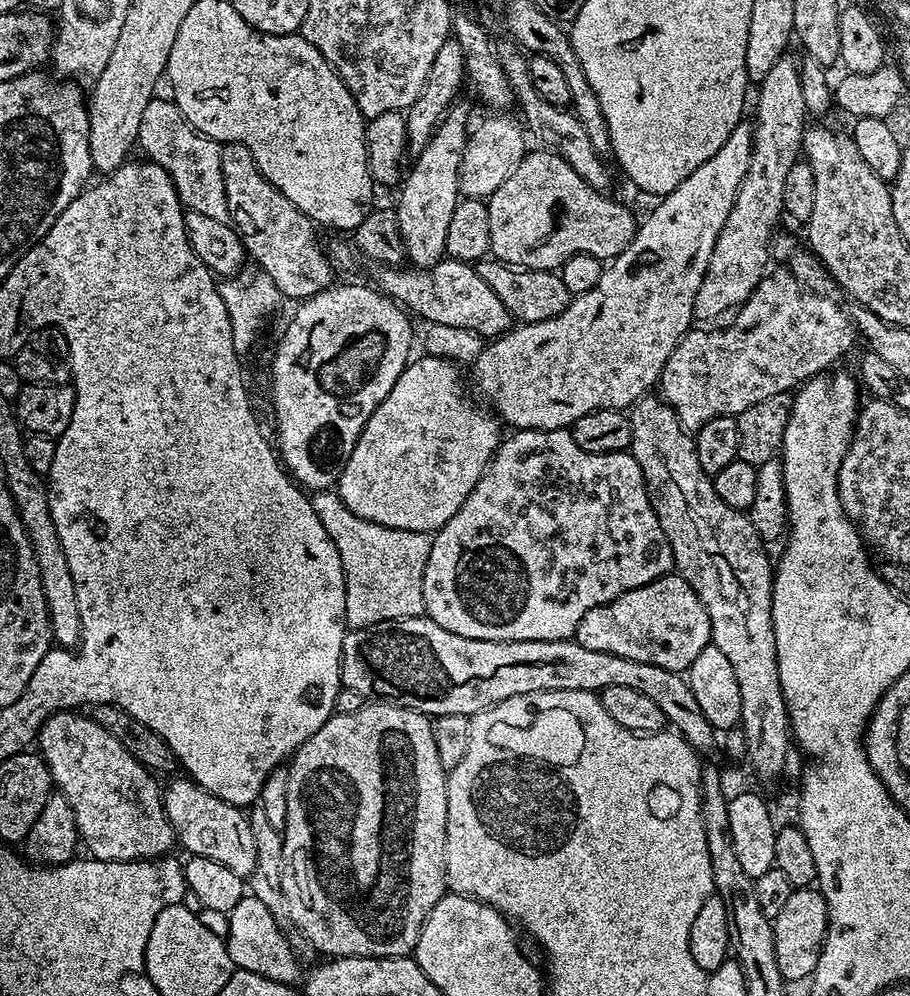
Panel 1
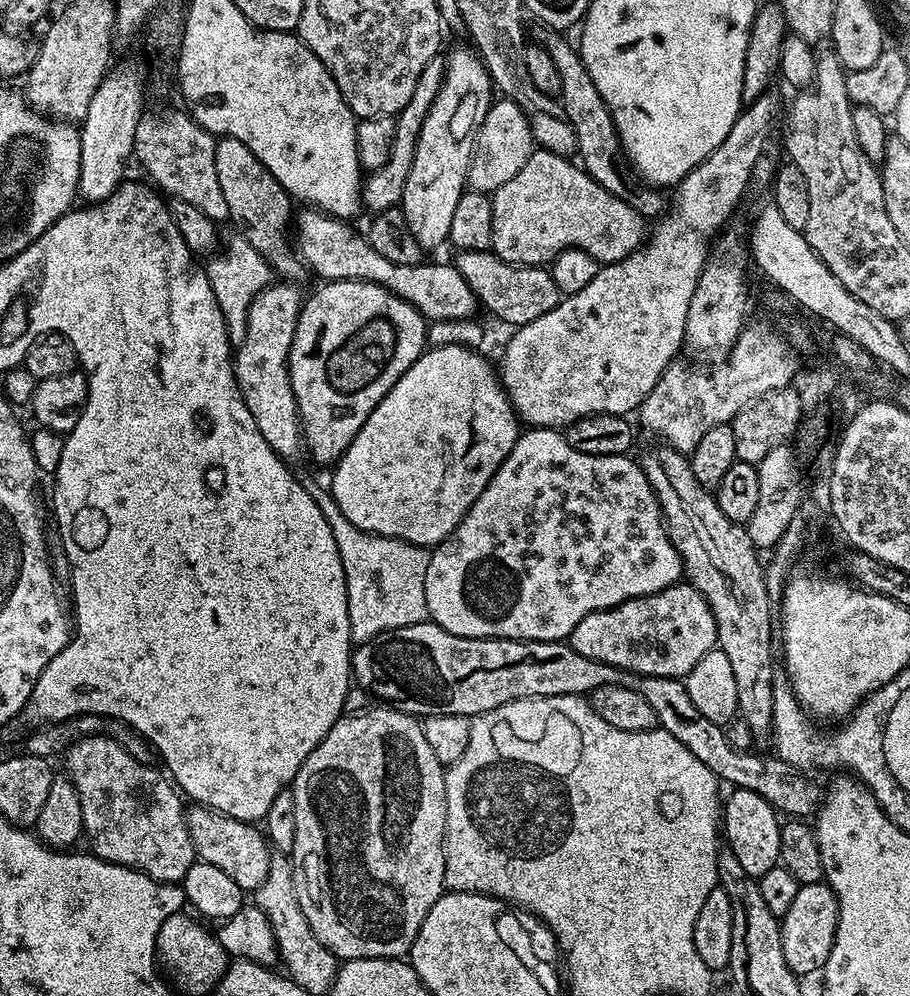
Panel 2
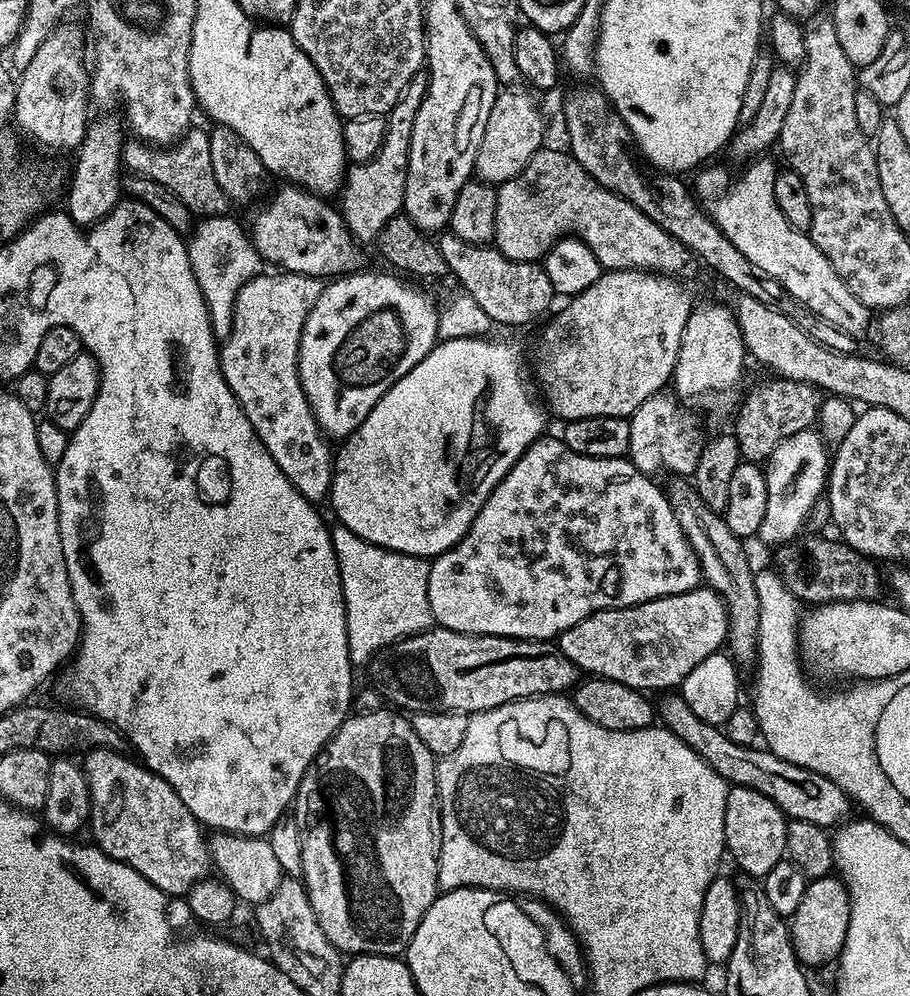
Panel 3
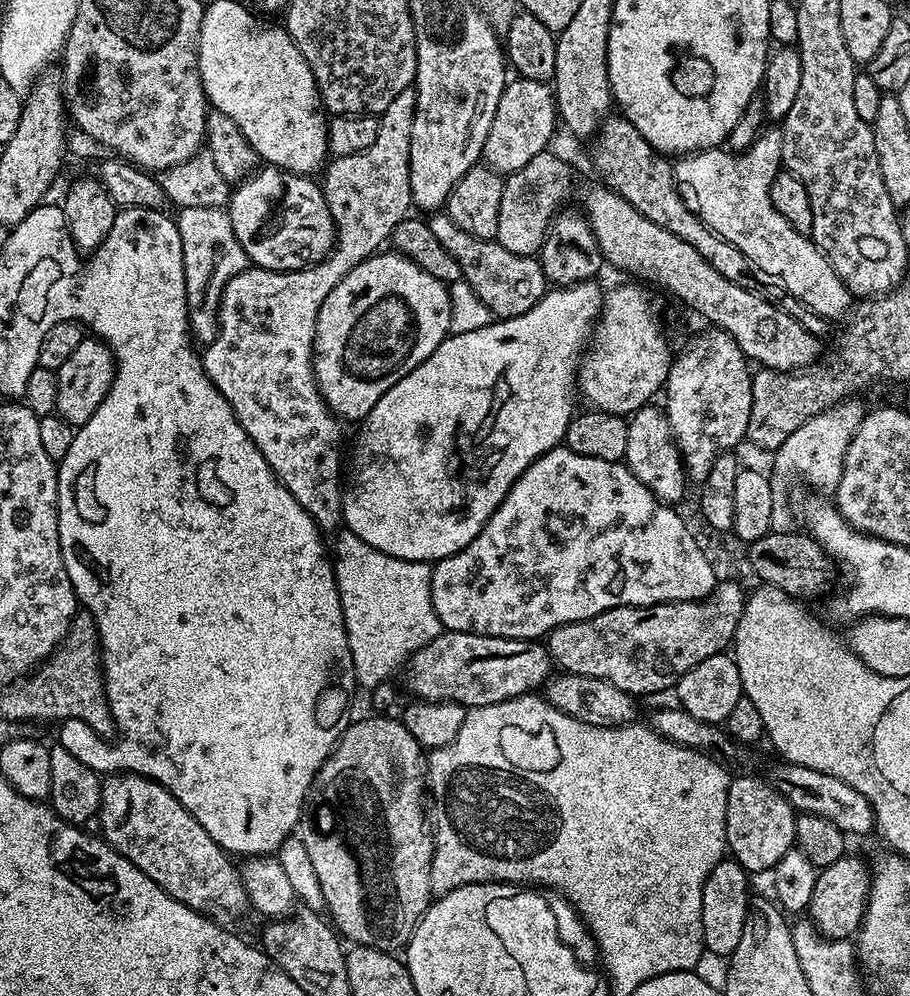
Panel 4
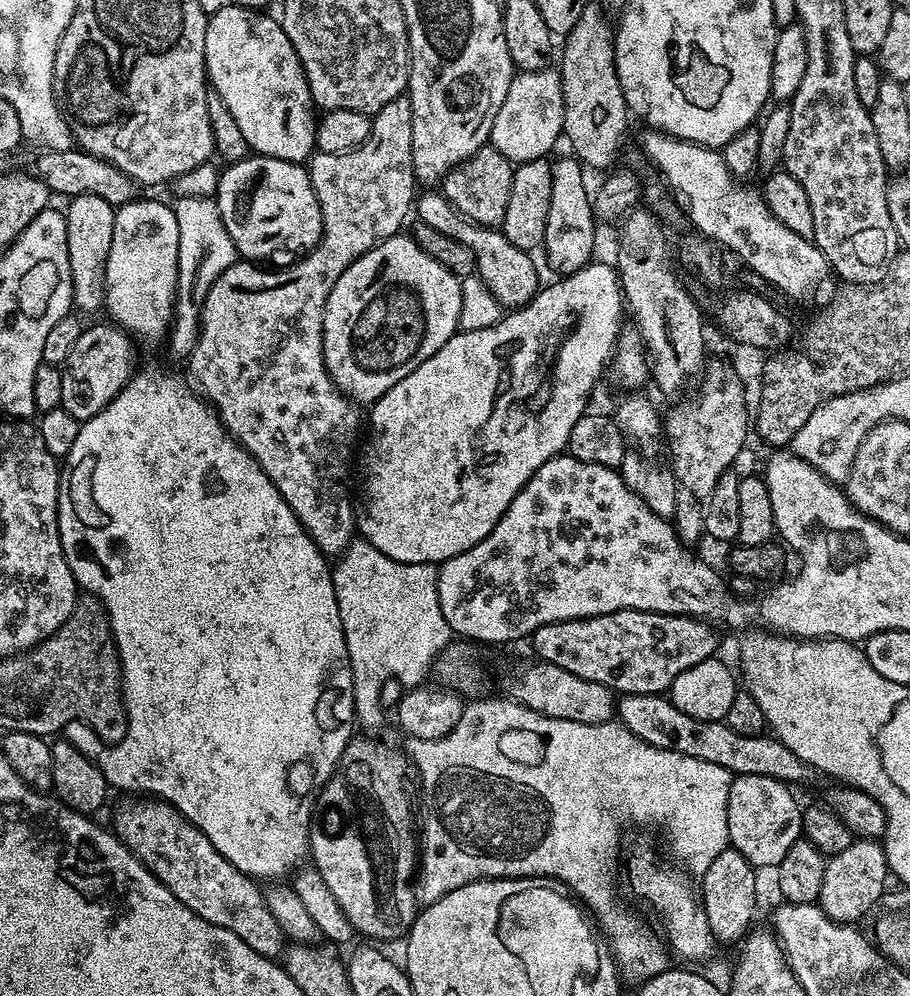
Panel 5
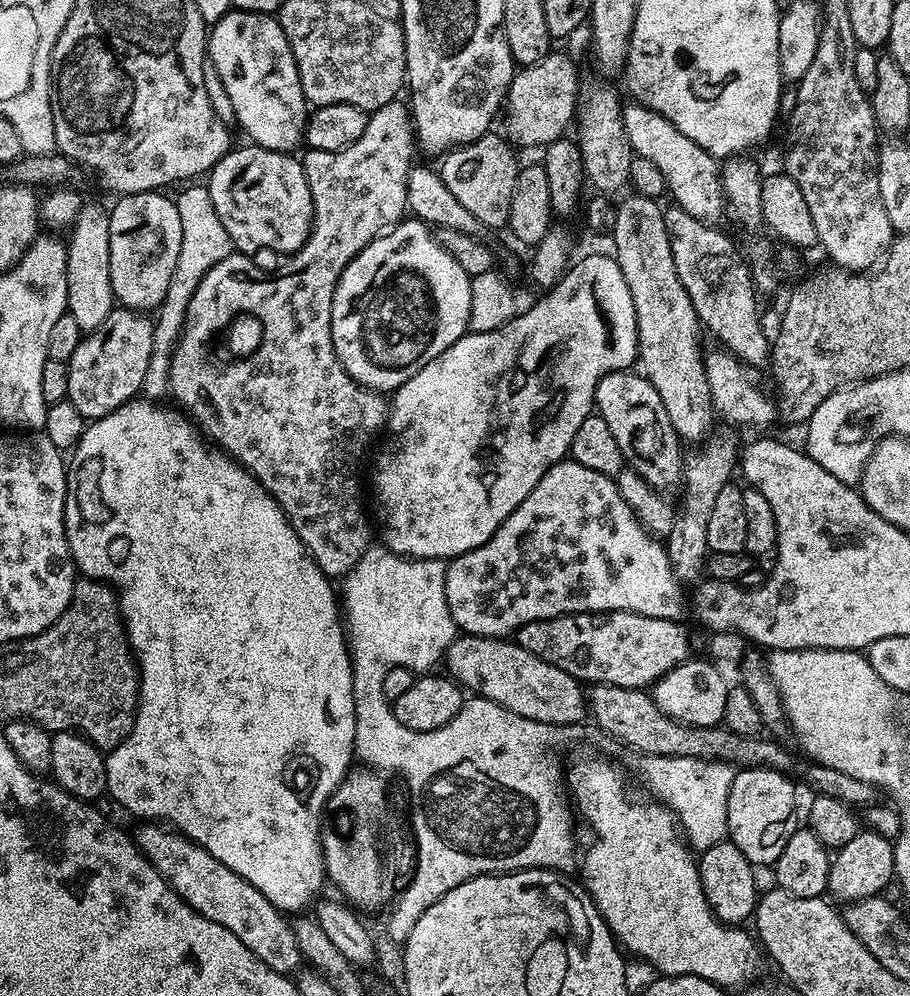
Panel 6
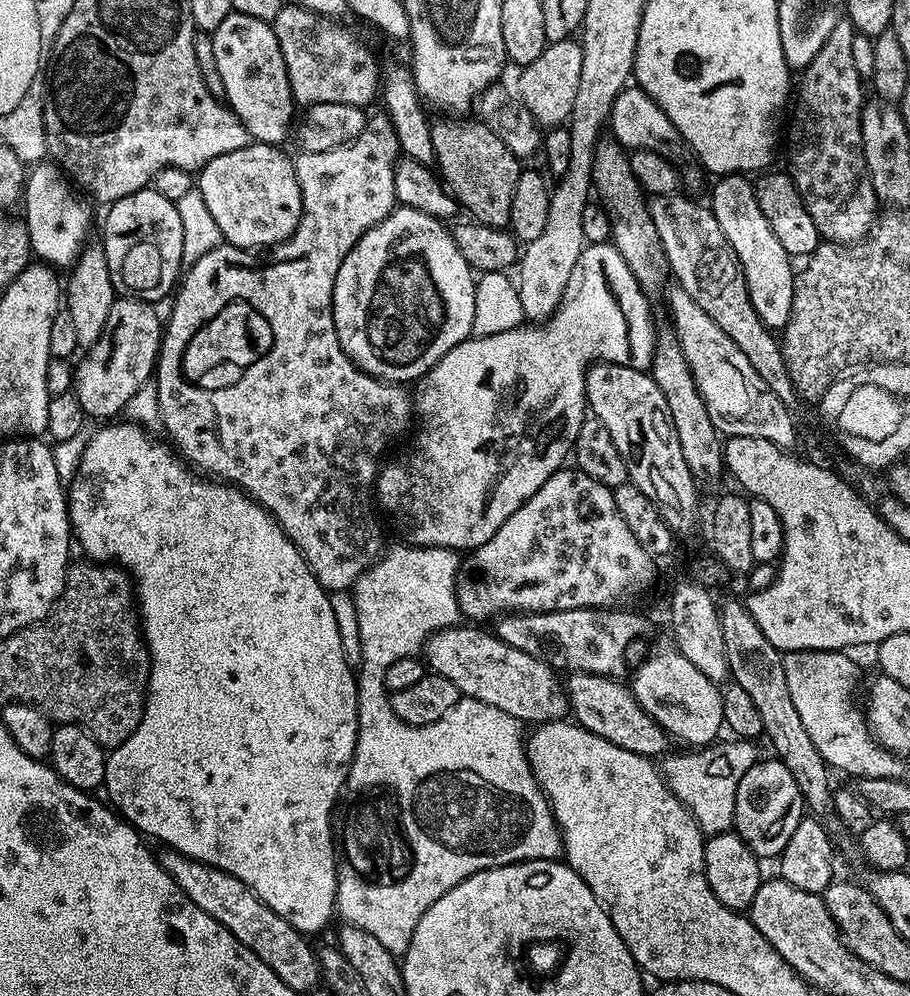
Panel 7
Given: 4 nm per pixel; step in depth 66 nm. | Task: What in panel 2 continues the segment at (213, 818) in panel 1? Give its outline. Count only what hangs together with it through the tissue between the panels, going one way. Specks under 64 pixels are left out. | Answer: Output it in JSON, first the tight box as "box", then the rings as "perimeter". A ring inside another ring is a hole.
{"box":[186,806,274,894],"perimeter":[[[203,806],[189,807],[186,815],[190,838],[199,859],[205,860],[210,866],[218,866],[218,870],[223,870],[228,877],[234,878],[234,882],[238,882],[246,894],[255,893],[256,888],[266,882],[274,852],[265,833],[255,823],[230,818]]]}

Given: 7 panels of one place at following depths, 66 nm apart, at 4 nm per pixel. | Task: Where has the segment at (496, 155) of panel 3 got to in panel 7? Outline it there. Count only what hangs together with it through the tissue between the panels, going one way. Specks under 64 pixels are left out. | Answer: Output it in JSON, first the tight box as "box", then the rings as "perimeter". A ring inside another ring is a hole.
{"box":[518,38,582,129],"perimeter":[[[576,38],[554,40],[546,50],[534,58],[534,62],[523,65],[520,72],[520,93],[518,99],[526,106],[537,125],[545,129],[563,125],[572,113],[574,94],[578,94],[578,78],[582,78],[582,50]]]}

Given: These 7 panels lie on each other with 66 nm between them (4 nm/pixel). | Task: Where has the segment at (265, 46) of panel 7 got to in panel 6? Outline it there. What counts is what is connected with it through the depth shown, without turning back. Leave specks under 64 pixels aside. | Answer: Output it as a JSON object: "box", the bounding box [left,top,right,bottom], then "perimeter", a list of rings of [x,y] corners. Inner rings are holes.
{"box":[206,10,310,153],"perimeter":[[[235,10],[227,12],[217,24],[211,25],[210,31],[206,36],[206,56],[214,62],[214,70],[218,70],[218,78],[222,78],[222,86],[226,86],[226,94],[230,94],[230,102],[234,105],[236,124],[249,137],[253,144],[259,144],[266,150],[275,152],[295,153],[296,147],[301,147],[304,138],[304,126],[310,115],[310,105],[302,94],[302,82],[298,78],[298,66],[294,62],[294,50],[290,50],[290,42],[286,42],[286,34],[282,30],[279,19],[275,15],[254,14],[253,12],[237,12]]]}

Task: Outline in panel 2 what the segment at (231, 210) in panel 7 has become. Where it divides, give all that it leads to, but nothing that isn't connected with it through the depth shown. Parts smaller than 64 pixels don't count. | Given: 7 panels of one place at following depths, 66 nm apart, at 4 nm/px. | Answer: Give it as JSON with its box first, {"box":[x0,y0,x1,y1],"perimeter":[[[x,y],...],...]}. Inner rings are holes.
{"box":[294,210,478,321],"perimeter":[[[304,210],[304,213],[297,215],[294,220],[294,248],[301,260],[309,269],[312,268],[321,277],[321,281],[329,280],[365,280],[371,284],[382,286],[390,294],[402,298],[410,306],[419,310],[425,321],[434,320],[467,320],[475,317],[478,312],[478,301],[474,290],[466,286],[466,278],[458,274],[455,263],[448,264],[428,264],[421,262],[418,264],[399,264],[390,258],[382,258],[374,246],[370,246],[367,235],[355,232],[353,226],[347,220],[340,220],[336,216],[325,216],[323,212],[315,210]]]}

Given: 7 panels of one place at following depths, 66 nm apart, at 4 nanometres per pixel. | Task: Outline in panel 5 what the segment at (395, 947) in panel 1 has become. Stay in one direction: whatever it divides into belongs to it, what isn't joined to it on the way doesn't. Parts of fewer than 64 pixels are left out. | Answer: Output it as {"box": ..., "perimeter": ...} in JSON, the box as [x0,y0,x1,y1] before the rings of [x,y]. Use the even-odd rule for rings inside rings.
{"box":[310,738,418,942],"perimeter":[[[353,738],[349,740],[348,745],[346,746],[346,750],[342,754],[342,758],[340,759],[340,763],[336,765],[336,770],[333,772],[332,776],[324,783],[324,787],[322,791],[317,795],[314,801],[314,807],[312,810],[312,827],[310,829],[310,860],[311,863],[319,870],[322,874],[322,882],[326,882],[326,886],[330,886],[330,894],[334,894],[334,898],[338,901],[338,906],[342,906],[342,914],[346,914],[346,918],[350,918],[350,922],[352,923],[353,929],[357,933],[360,932],[364,936],[369,936],[369,941],[372,942],[380,942],[376,940],[396,940],[405,935],[408,929],[411,928],[412,923],[416,920],[416,914],[418,911],[418,901],[416,899],[416,889],[414,887],[414,877],[418,872],[418,832],[414,827],[414,804],[408,801],[408,772],[410,776],[410,760],[407,755],[403,751],[400,752],[396,748],[391,748],[388,744],[383,744],[380,740],[359,740],[359,738]]]}

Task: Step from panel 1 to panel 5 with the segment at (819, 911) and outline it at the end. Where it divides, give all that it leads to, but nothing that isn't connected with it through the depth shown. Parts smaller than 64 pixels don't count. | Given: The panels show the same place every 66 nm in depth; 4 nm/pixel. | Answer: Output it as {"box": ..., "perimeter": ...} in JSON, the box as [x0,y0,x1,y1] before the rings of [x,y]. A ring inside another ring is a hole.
{"box":[818,839,890,925],"perimeter":[[[853,839],[842,854],[827,857],[818,899],[820,909],[839,924],[855,925],[884,896],[884,887],[890,881],[883,843],[874,840]]]}

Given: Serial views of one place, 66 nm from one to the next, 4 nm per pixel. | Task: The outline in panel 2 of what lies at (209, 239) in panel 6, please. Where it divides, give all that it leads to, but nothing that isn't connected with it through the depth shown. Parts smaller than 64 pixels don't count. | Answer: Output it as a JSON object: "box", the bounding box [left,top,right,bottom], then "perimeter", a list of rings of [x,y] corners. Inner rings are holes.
{"box":[206,234,274,346],"perimeter":[[[239,234],[233,236],[233,240],[228,245],[225,243],[207,261],[209,264],[206,264],[206,271],[210,286],[214,290],[214,298],[218,298],[220,310],[224,315],[228,338],[233,345],[239,346],[246,334],[246,318],[250,310],[250,302],[254,302],[257,294],[273,283],[274,273],[266,258],[262,258],[262,254],[258,254],[258,250],[254,250],[254,246],[250,246],[248,240]]]}

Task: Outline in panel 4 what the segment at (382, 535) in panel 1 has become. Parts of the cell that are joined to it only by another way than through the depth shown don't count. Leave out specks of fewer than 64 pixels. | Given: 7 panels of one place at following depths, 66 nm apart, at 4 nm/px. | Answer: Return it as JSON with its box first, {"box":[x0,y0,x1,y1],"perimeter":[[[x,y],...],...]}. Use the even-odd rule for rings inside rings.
{"box":[334,530,442,690],"perimeter":[[[347,530],[341,531],[336,538],[336,552],[334,548],[336,585],[340,591],[340,601],[344,611],[344,625],[348,635],[352,665],[356,671],[357,685],[361,689],[370,690],[374,686],[385,683],[384,664],[405,663],[404,644],[415,645],[417,642],[427,642],[440,636],[442,625],[432,605],[433,565],[423,560],[403,560],[394,558],[390,554],[382,554],[382,550],[374,550],[374,546],[362,542],[362,538]]]}

